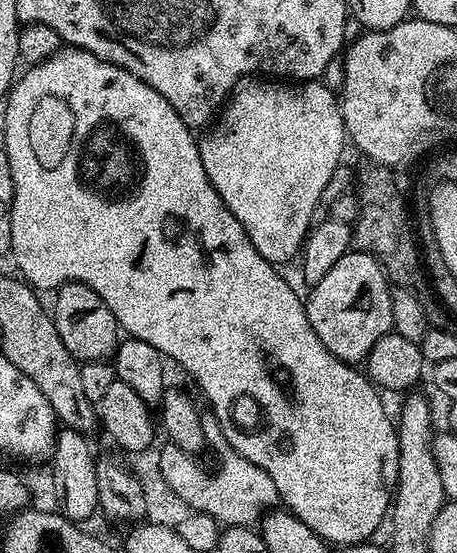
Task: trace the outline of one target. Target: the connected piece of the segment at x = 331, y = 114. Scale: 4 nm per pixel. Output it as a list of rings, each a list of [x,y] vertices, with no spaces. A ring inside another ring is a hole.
[[[270,77],[241,79],[234,86],[234,90],[230,92],[228,100],[221,108],[220,114],[213,120],[212,126],[205,132],[207,135],[198,139],[198,152],[200,153],[200,161],[204,161],[206,172],[216,193],[220,193],[224,205],[234,214],[236,221],[240,221],[240,225],[244,225],[244,231],[248,233],[248,241],[252,241],[252,245],[256,245],[256,253],[260,253],[260,257],[264,257],[270,263],[283,265],[282,263],[288,262],[293,255],[295,258],[301,252],[302,244],[305,243],[307,235],[312,230],[312,224],[315,222],[314,210],[317,209],[318,202],[321,201],[322,194],[326,191],[326,186],[334,179],[334,170],[337,169],[338,162],[342,159],[342,150],[348,147],[348,140],[346,126],[342,120],[339,96],[335,92],[333,95],[322,84],[322,81],[282,81],[279,82],[279,87],[274,83],[277,82]]]

